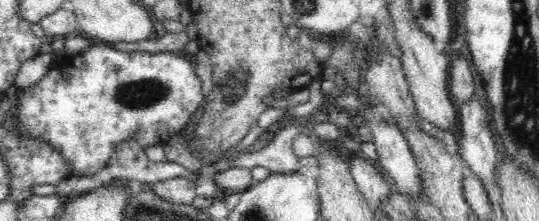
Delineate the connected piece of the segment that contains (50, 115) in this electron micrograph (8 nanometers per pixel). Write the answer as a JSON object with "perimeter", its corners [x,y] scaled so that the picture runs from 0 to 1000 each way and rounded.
{"perimeter":[[[174,190],[160,226],[104,262],[85,344],[48,398],[33,452],[33,548],[45,602],[76,615],[82,643],[108,674],[130,747],[130,796],[163,796],[197,760],[210,670],[223,643],[249,633],[263,674],[306,661],[330,606],[356,525],[380,475],[382,430],[364,339],[354,253],[315,235],[219,226],[208,199]]]}

